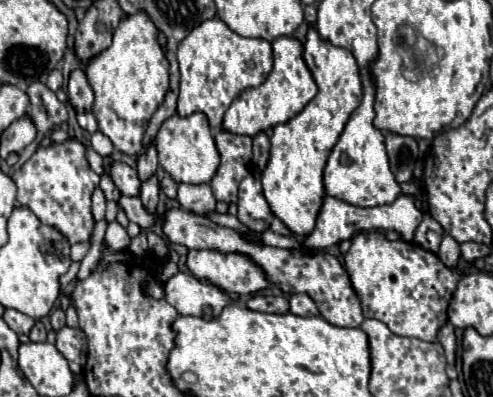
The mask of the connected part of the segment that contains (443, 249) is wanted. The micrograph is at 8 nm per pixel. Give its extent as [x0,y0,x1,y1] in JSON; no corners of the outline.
[438,235,460,267]

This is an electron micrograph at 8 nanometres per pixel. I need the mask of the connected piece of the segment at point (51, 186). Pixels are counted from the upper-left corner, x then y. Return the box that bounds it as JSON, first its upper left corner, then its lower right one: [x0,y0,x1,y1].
[12,137,100,245]

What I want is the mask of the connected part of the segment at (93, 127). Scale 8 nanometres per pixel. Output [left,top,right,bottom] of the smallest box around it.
[78,113,98,133]

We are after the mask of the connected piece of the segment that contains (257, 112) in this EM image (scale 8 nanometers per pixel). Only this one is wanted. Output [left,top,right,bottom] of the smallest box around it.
[222,37,318,137]

